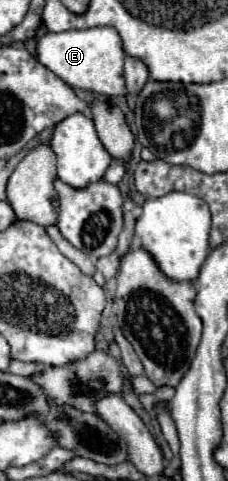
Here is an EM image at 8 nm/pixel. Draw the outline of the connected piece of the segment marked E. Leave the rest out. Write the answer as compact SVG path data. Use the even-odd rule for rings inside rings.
M87 28L87 30L67 30L67 32L47 32L37 40L35 58L39 64L49 68L63 82L75 90L91 90L97 96L119 96L125 94L123 84L123 60L125 52L121 48L119 34L115 28Z

